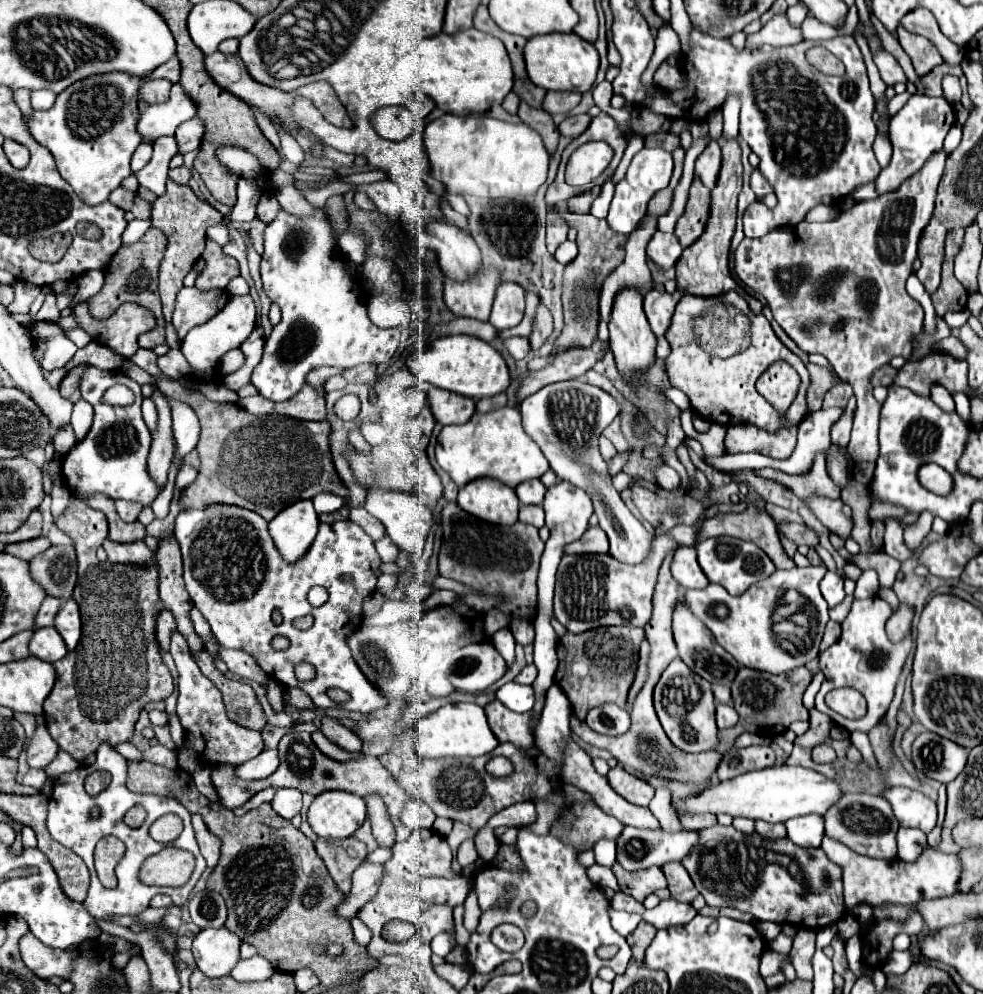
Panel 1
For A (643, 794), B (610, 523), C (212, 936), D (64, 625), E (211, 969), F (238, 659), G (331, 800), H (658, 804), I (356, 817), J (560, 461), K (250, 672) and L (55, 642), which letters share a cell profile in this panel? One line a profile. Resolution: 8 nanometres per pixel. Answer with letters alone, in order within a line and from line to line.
A
B J
C E
D
F K
G I
H
L

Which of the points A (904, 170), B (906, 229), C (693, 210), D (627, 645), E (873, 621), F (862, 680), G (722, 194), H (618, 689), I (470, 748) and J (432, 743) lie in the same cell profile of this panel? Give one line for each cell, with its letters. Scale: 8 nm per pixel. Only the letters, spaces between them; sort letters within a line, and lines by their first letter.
A
B
C
D H
E F
G
I J

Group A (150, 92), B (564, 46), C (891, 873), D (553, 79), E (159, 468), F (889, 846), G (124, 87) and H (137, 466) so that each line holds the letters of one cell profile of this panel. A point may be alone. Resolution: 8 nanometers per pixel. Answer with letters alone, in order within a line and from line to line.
A
B D
C
E
F
G
H

